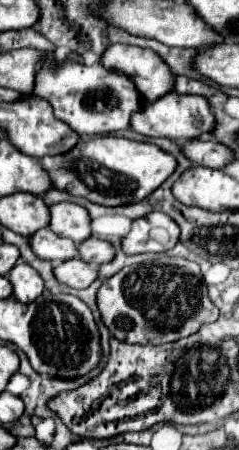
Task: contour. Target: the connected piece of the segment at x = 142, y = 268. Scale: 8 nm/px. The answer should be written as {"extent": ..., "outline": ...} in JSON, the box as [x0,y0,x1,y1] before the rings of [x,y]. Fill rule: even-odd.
{"extent":[97,256,219,344],"outline":[[[169,256],[119,270],[99,288],[97,308],[111,334],[129,344],[175,342],[193,334],[203,324],[215,322],[219,316],[219,310],[207,296],[199,266],[191,260]]]}

